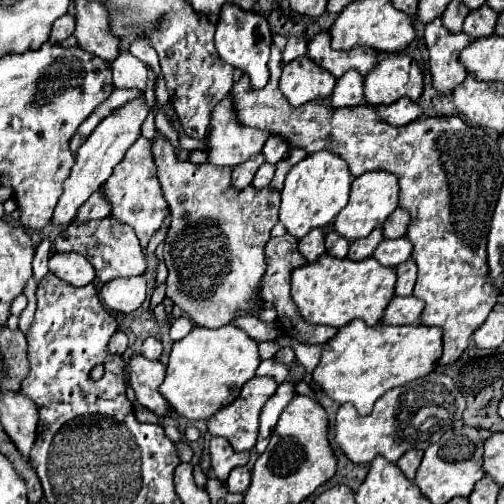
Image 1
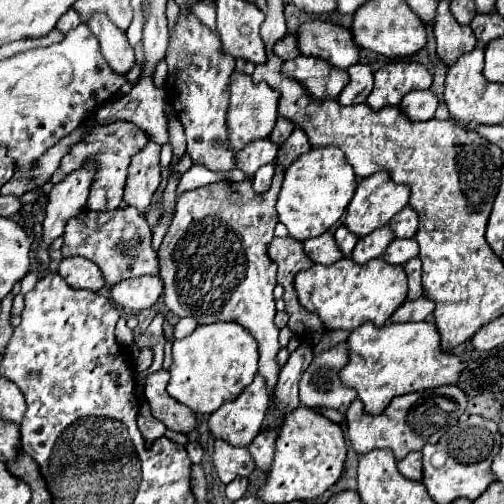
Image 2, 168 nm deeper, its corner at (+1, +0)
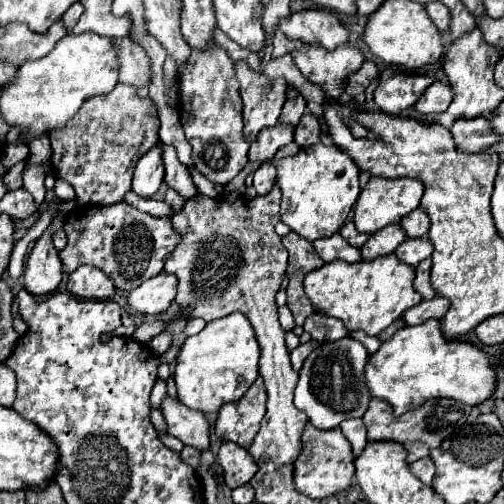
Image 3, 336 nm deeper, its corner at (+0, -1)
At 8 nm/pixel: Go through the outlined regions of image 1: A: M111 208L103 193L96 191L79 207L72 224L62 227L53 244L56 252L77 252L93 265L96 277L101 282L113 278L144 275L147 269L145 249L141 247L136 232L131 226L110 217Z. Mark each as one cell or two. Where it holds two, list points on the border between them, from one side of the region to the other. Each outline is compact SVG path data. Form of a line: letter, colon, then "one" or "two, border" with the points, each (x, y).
A: two, border (109, 216), (107, 215), (100, 220), (72, 223)

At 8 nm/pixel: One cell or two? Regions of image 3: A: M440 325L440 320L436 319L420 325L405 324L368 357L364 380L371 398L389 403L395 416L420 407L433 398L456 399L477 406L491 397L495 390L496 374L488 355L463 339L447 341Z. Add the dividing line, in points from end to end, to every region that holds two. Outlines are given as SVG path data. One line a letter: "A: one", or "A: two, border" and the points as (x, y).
A: one

